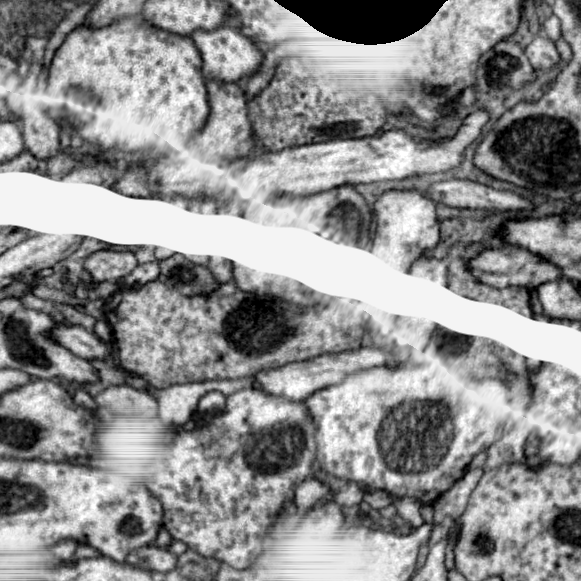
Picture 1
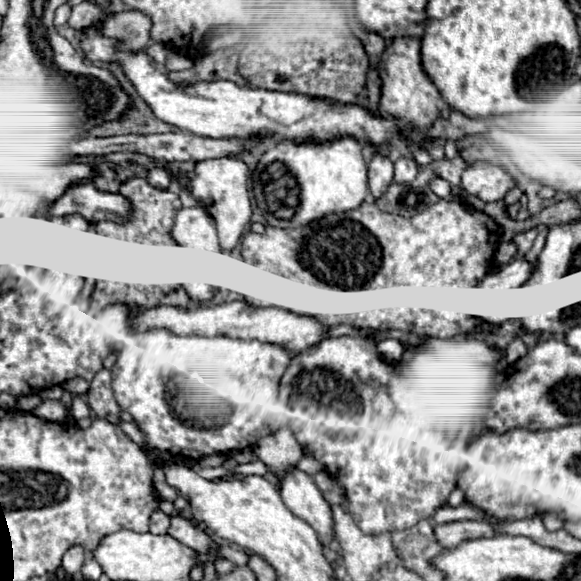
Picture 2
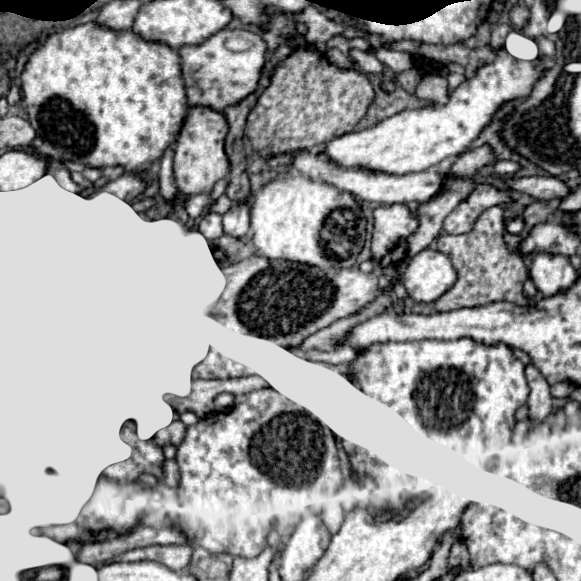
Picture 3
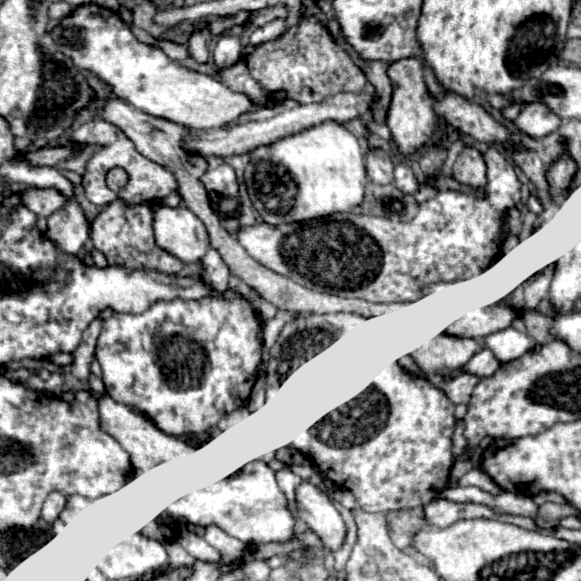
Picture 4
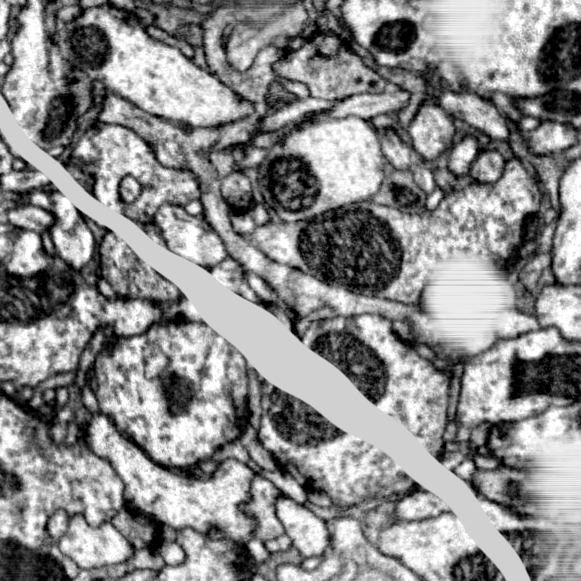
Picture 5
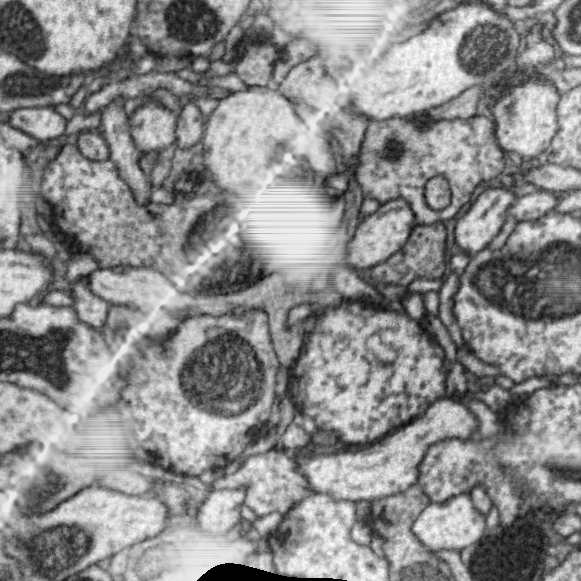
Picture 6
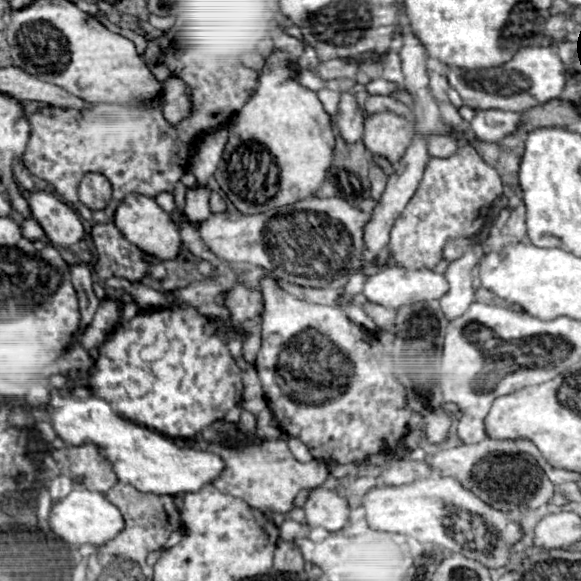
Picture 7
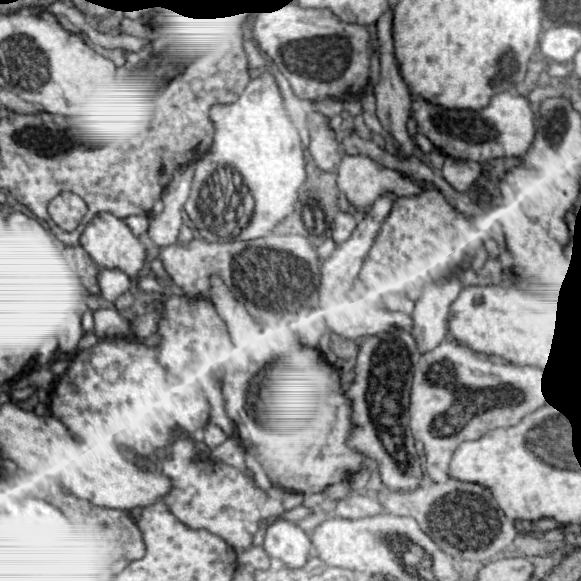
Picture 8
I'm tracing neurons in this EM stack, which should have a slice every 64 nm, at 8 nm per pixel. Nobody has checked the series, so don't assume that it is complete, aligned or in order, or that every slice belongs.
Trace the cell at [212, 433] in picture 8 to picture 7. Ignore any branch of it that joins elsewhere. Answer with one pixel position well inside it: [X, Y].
[248, 420]

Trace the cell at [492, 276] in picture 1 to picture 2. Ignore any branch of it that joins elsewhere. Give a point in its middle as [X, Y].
[82, 199]

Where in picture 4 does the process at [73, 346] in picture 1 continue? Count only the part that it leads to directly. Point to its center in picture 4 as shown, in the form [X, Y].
[468, 322]

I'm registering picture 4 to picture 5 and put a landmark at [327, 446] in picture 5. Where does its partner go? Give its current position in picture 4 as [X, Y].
[355, 450]

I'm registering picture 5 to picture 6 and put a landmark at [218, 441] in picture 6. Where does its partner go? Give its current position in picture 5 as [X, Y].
[318, 468]

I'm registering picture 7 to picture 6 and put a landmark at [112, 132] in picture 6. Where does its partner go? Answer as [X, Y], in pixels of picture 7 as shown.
[428, 134]

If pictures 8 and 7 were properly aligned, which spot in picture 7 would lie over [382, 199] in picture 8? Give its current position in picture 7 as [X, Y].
[409, 157]

